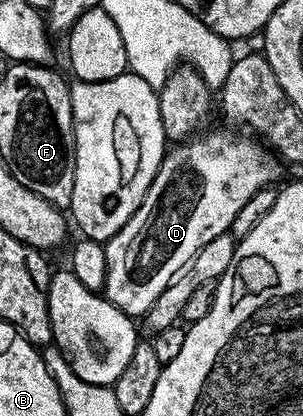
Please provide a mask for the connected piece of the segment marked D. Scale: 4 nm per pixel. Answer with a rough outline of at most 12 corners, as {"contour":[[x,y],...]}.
{"contour":[[245,133],[170,146],[105,243],[103,294],[144,317],[282,160]]}

